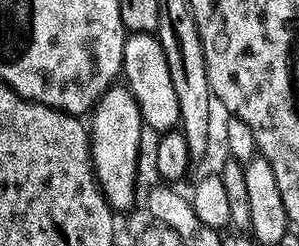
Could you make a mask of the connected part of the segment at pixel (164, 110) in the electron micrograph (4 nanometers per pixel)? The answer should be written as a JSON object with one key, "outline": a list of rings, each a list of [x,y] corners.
{"outline":[[[156,33],[129,34],[126,37],[121,74],[124,85],[139,108],[142,123],[148,129],[150,126],[155,132],[154,135],[160,136],[180,127],[179,96],[175,92],[175,83],[171,80],[171,68],[167,68],[167,55],[164,54]]]}

